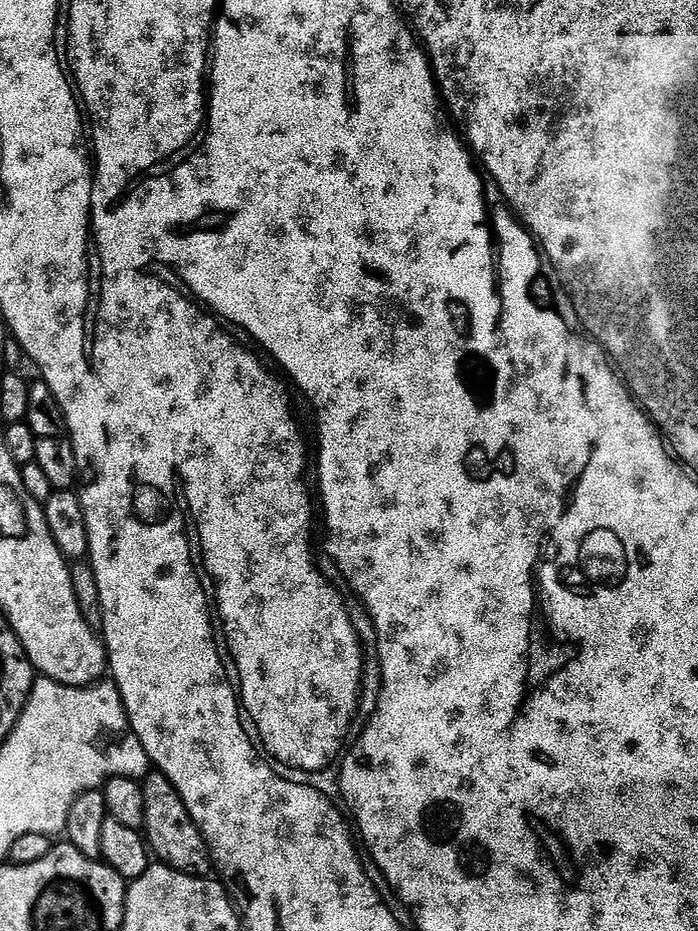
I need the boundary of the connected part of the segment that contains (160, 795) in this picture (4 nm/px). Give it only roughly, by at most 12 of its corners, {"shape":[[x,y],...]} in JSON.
{"shape":[[144,777],[149,853],[211,877],[212,851],[170,778]]}

